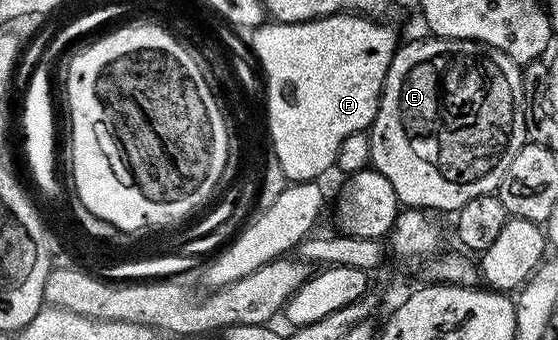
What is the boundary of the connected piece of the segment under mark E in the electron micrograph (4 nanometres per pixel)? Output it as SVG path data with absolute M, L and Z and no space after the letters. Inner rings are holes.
M426 38L415 39L412 43L405 44L404 47L402 44L396 50L393 61L389 65L383 82L383 95L379 99L379 108L369 128L371 167L379 171L390 182L393 194L404 208L426 209L431 213L436 213L435 211L454 213L461 205L465 205L465 201L473 201L473 197L498 192L501 177L505 177L505 169L509 169L513 157L517 157L517 153L527 142L525 109L523 108L523 72L520 64L514 63L508 55L487 47L484 43L475 43L472 39Z

